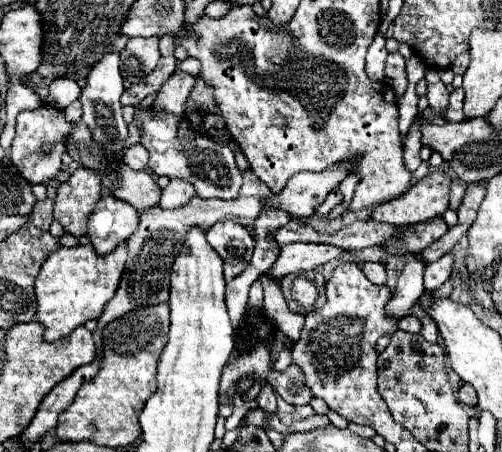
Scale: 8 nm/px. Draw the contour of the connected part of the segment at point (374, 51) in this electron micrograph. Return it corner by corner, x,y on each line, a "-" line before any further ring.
378,32
366,54
366,74
370,76
370,80
376,80
376,82
384,80
384,62
388,56
384,42
386,42
386,36
382,32

